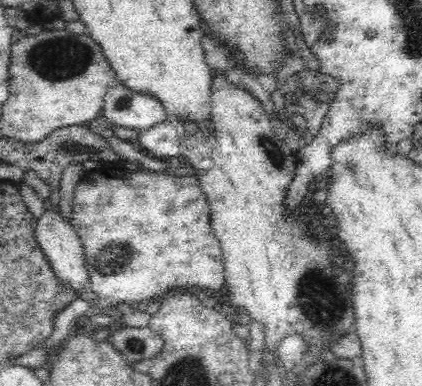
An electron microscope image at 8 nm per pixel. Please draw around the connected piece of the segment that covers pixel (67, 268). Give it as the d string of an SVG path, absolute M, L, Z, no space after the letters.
M47 211L36 222L35 240L42 250L43 256L49 262L51 270L55 273L55 277L58 277L65 286L71 286L80 297L83 289L87 287L85 285L87 283L89 285L90 277L88 276L86 260L84 259L83 247L77 235L73 231L73 227L59 217L59 211Z

